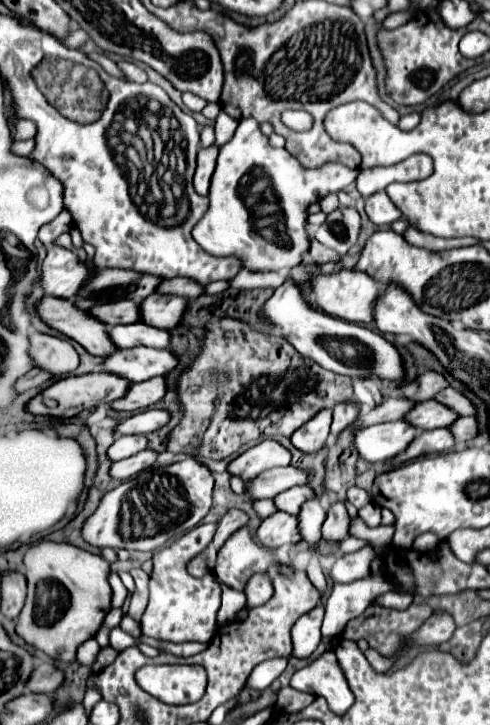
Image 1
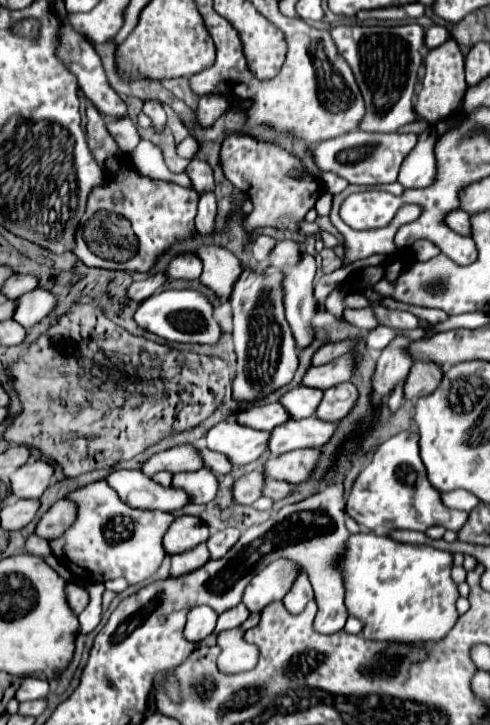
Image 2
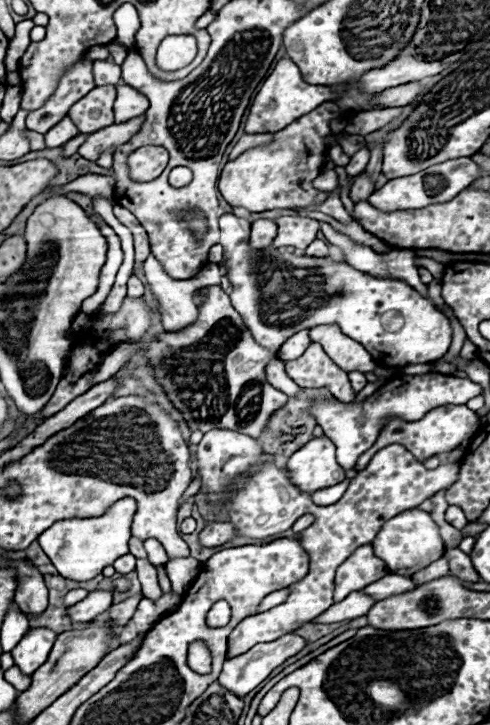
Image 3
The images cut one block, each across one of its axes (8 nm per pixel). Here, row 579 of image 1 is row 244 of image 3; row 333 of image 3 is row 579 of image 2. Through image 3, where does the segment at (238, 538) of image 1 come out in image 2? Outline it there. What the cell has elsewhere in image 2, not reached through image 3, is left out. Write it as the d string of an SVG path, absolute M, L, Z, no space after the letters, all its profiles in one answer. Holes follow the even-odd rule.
M358 532L352 534L346 542L342 556L338 558L336 566L342 570L344 586L346 586L346 606L348 614L356 616L364 622L362 634L370 640L396 640L406 644L424 644L428 640L436 642L442 640L448 630L456 624L456 600L458 590L450 578L452 568L452 554L432 548L428 544L404 544L396 542L390 536L380 536L374 532ZM282 558L274 560L250 580L250 584L244 590L242 602L250 612L262 612L264 606L282 600L290 592L294 580L302 570L304 568L298 562L290 562Z

